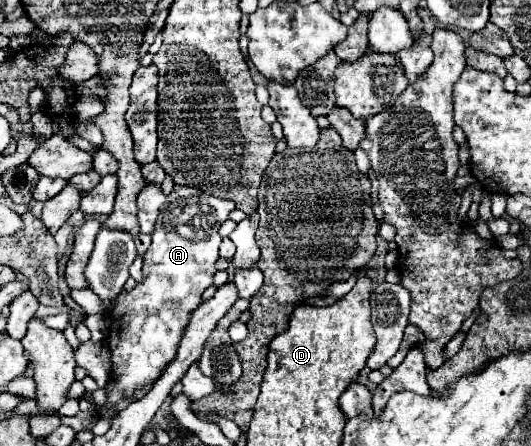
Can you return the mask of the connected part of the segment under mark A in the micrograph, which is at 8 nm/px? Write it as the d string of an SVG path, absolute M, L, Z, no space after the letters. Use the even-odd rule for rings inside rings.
M175 185L167 203L159 211L153 243L145 253L143 283L133 291L123 291L113 311L109 311L109 337L113 375L107 383L107 403L99 407L101 417L113 417L109 407L133 395L135 389L155 381L161 369L175 357L177 341L185 333L189 313L201 305L201 295L213 285L215 261L219 259L221 235L217 233L227 215L235 209L233 201L197 193L193 187ZM199 199L199 203L195 203ZM107 409L107 411L105 411Z

